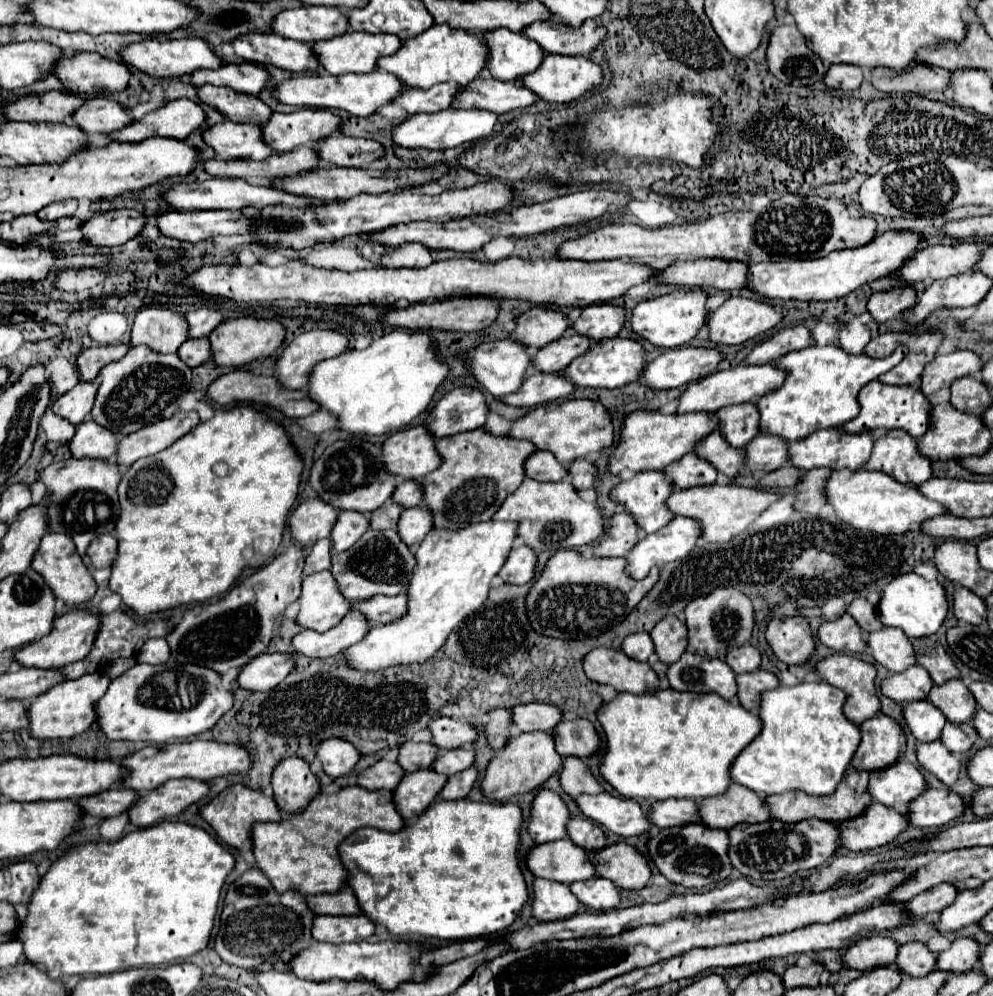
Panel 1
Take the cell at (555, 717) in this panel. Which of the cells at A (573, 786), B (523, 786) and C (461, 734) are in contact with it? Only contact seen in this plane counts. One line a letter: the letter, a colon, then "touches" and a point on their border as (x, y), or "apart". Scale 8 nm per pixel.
A: apart
B: touches (536, 731)
C: apart

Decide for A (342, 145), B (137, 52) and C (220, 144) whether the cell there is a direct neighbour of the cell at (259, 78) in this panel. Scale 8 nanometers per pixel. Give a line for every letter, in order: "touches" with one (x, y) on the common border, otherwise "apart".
A: apart
B: touches (207, 68)
C: apart

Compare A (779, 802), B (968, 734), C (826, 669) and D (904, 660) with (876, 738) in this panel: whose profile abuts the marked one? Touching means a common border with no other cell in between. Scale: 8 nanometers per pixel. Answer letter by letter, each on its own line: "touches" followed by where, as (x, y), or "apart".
A: touches (860, 769)
B: apart
C: touches (870, 718)
D: apart

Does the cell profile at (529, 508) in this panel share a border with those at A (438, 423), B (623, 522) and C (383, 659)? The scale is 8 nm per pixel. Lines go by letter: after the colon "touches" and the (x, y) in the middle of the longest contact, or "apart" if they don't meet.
A: apart
B: touches (604, 534)
C: touches (510, 521)

